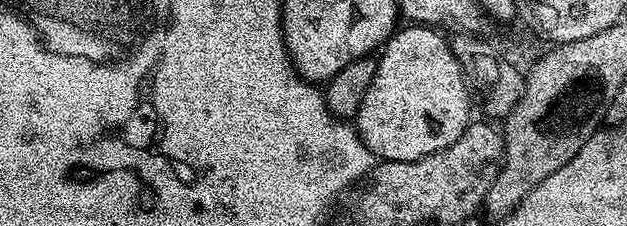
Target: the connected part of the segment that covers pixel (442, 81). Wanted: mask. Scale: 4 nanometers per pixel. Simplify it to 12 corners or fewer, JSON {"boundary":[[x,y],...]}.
{"boundary":[[447,36],[384,42],[354,128],[386,161],[448,149],[470,86]]}

